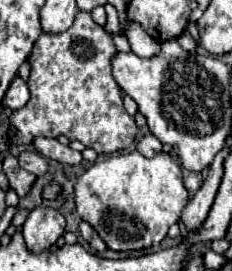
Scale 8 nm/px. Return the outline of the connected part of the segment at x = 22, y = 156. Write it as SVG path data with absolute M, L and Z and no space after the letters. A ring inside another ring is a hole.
M24 150L24 152L20 152L16 158L18 158L18 164L20 164L24 170L28 170L28 172L32 172L32 174L36 174L36 176L42 176L42 174L48 170L46 158L40 156L38 152Z

